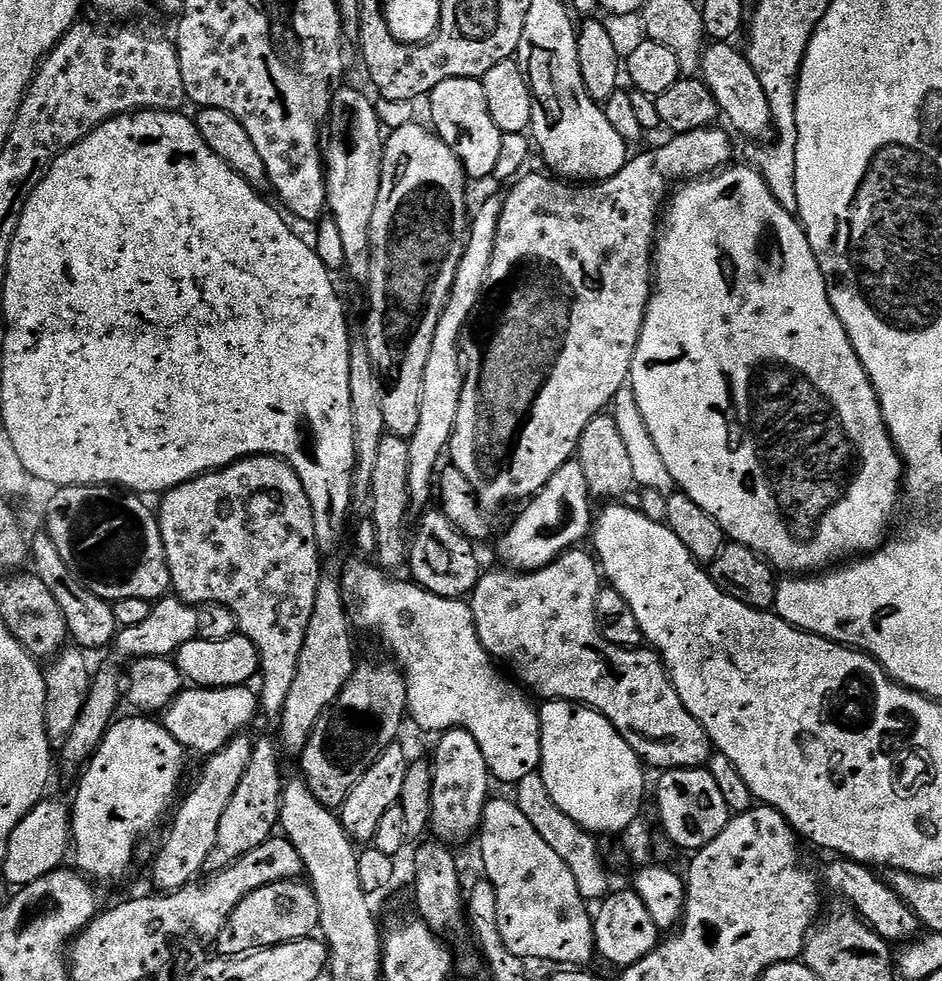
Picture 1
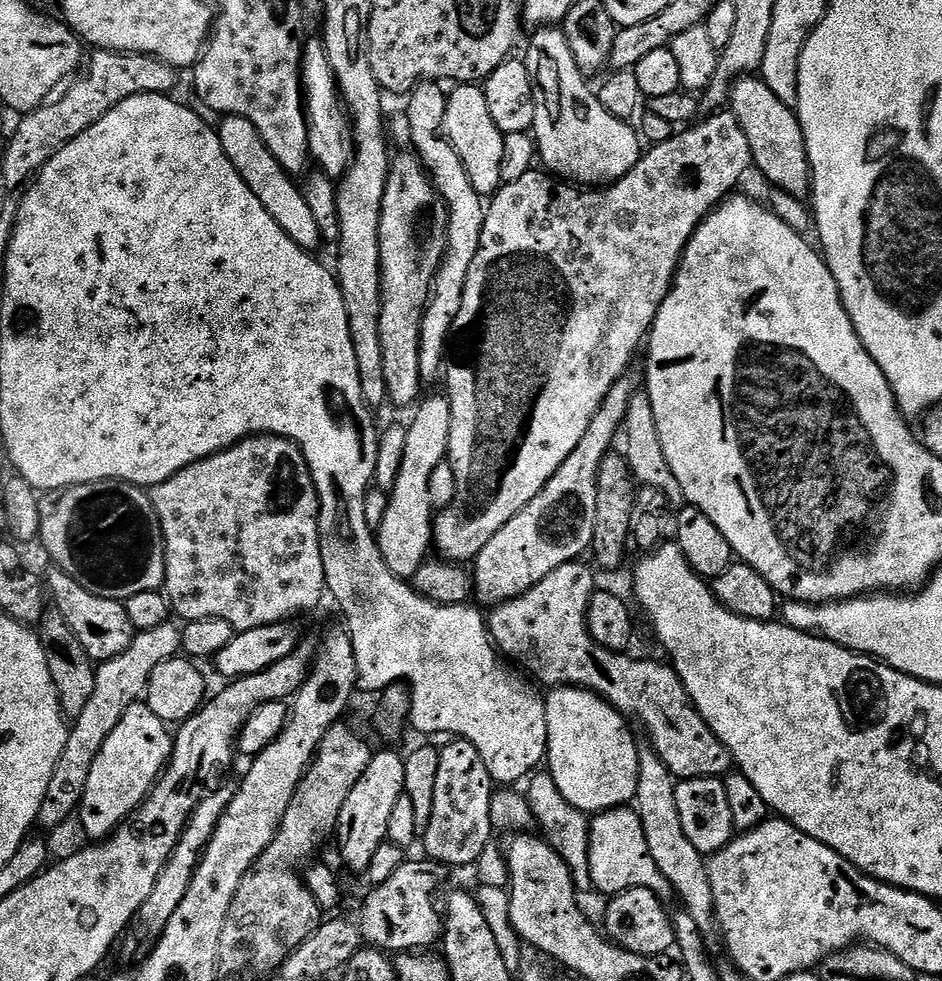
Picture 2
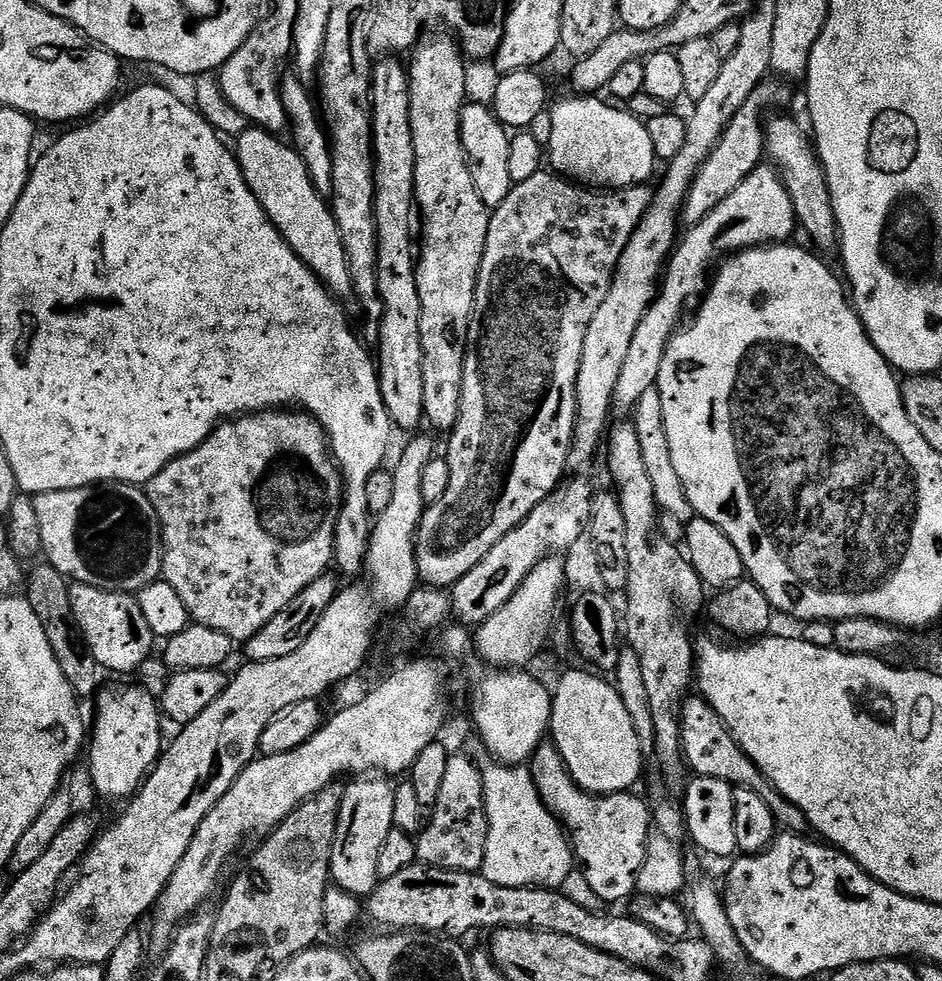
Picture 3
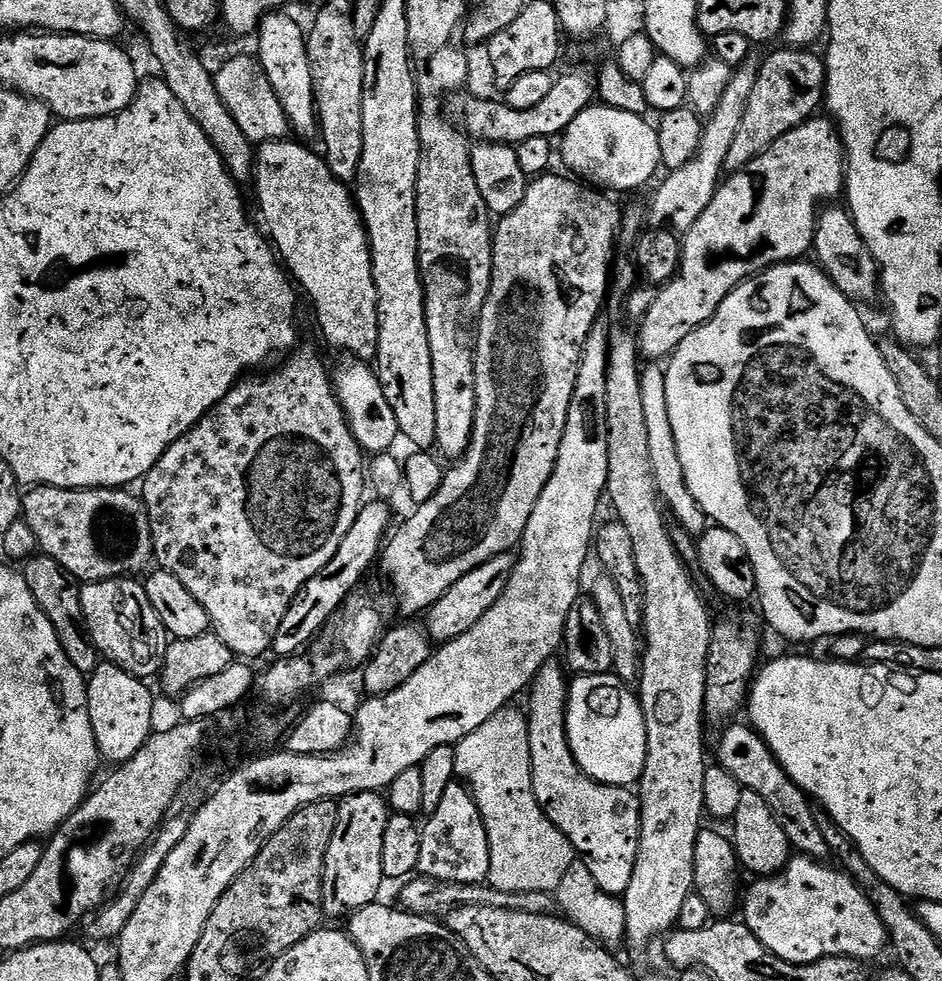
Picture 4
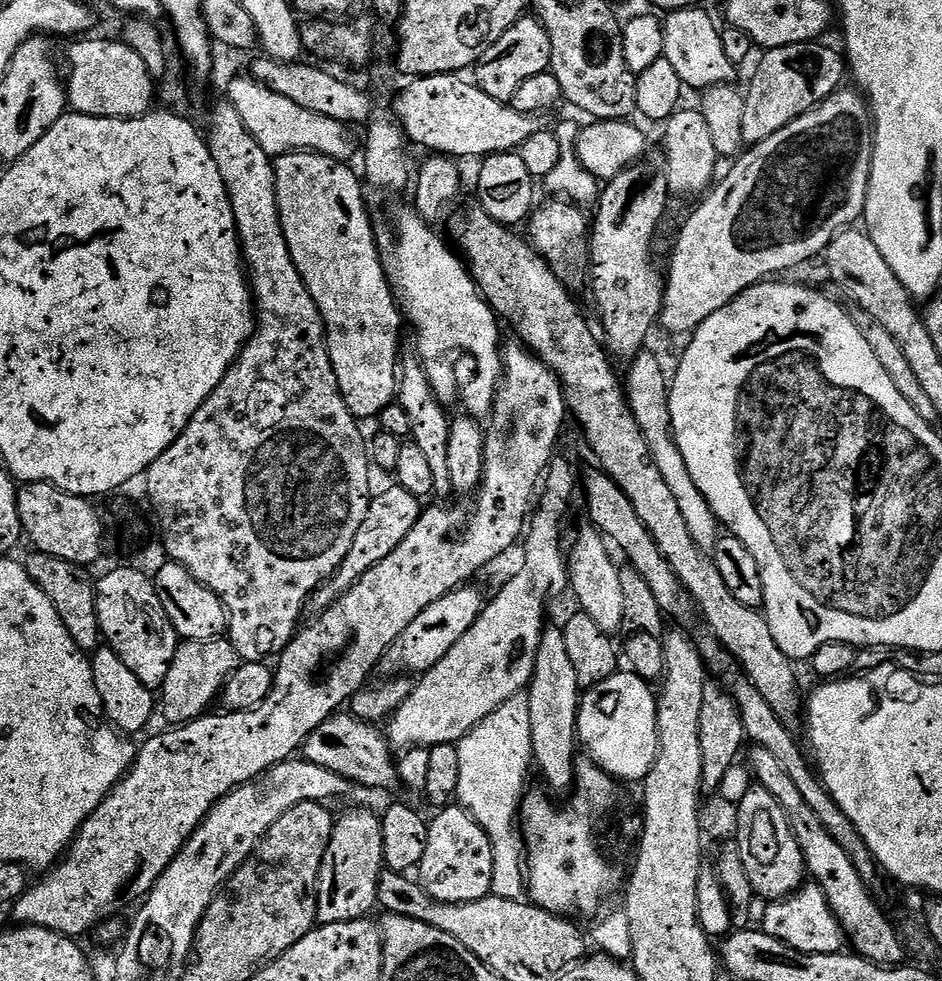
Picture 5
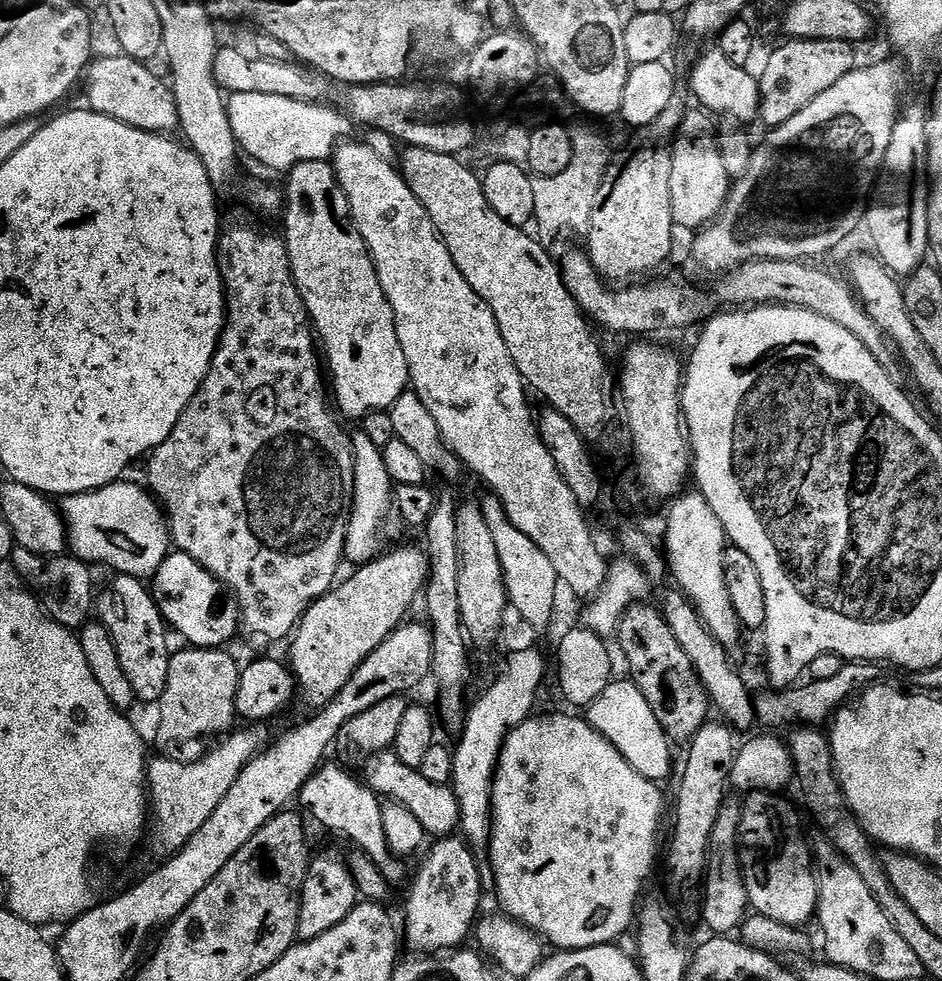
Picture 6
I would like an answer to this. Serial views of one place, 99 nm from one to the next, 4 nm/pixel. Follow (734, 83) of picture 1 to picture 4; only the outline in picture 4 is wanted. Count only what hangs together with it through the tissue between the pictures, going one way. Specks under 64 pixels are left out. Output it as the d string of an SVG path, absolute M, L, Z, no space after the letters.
M836 206L825 207L817 219L814 260L831 278L834 286L838 286L842 294L846 294L848 300L864 306L867 300L872 300L875 296L877 299L880 292L880 268L866 242L858 234L856 224L852 221L852 213L844 206L832 207Z

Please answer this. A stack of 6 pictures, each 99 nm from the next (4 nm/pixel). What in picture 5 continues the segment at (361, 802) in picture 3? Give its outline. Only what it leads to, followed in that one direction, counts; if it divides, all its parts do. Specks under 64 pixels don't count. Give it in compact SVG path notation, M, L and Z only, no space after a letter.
M348 812L332 826L330 846L320 863L320 876L316 879L316 918L320 924L337 924L363 920L371 908L377 907L376 891L379 876L384 868L384 843L382 842L381 817L372 812Z

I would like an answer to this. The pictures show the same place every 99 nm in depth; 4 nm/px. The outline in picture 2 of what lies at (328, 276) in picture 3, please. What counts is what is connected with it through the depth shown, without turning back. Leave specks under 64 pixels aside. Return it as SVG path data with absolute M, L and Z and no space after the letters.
M224 116L221 121L220 133L218 132L221 153L234 166L234 170L242 174L242 182L246 182L250 190L254 190L254 198L258 198L258 202L266 206L270 218L274 218L274 222L278 222L278 226L286 230L286 234L298 247L316 250L316 247L321 246L322 239L303 191L288 181L291 180L289 173L280 167L274 154L270 154L266 142L262 142L257 134L254 122L246 122L246 118L241 116Z

